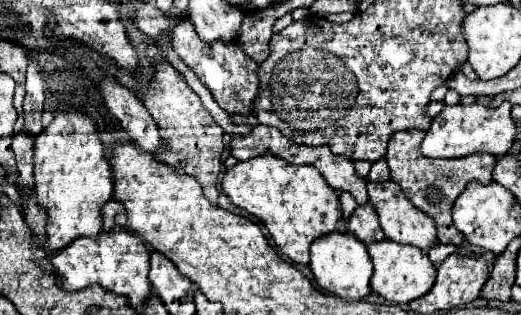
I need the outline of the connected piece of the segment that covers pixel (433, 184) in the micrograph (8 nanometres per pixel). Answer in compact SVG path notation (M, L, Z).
M399 131L397 135L393 135L393 139L389 139L385 159L391 169L391 179L401 185L401 189L405 191L405 195L415 207L419 207L427 215L433 215L441 243L461 245L465 237L453 225L451 205L471 181L479 181L483 185L489 185L493 181L491 175L493 175L497 157L489 153L473 153L461 159L429 159L419 151L423 137L425 137L425 131Z

